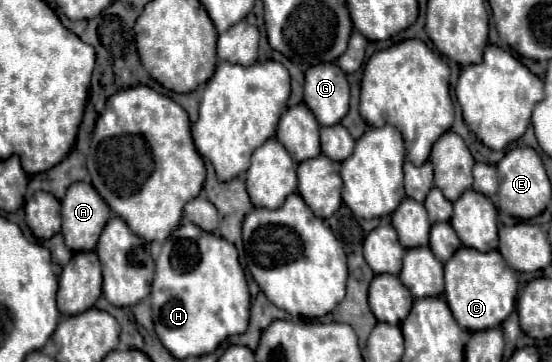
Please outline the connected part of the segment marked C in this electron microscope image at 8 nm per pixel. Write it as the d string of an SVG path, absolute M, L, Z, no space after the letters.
M461 247L445 263L445 299L455 315L455 321L467 331L483 331L499 327L515 309L517 299L517 273L505 263L499 251L475 251Z

